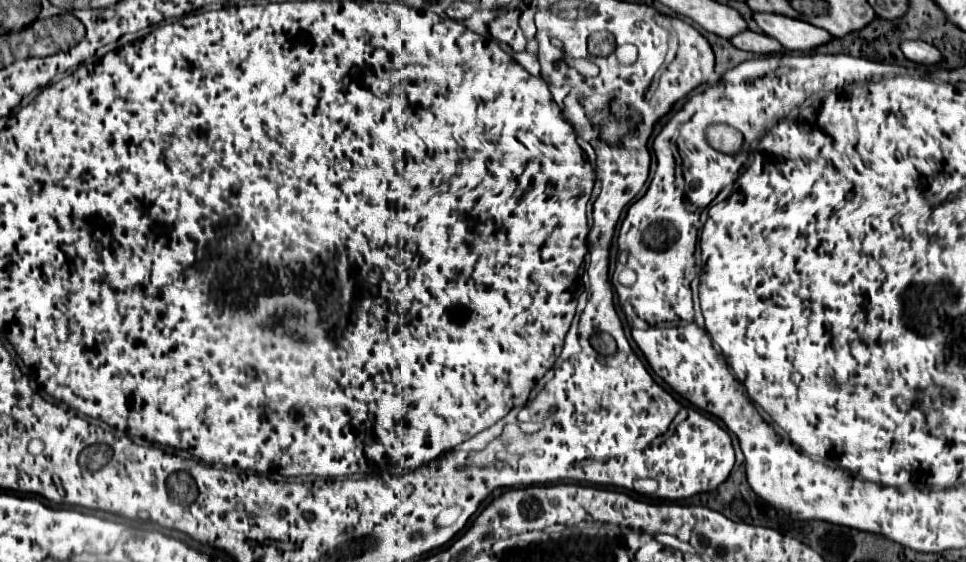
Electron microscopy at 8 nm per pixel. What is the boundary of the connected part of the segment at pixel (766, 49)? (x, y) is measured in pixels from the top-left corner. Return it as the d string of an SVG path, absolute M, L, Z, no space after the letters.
M748 29L738 33L738 37L732 37L730 43L738 49L752 51L752 53L778 53L778 51L782 51L782 45L776 39L772 39L764 33L748 31Z

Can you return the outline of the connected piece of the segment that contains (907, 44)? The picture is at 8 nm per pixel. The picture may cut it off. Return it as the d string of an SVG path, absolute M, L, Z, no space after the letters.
M902 41L900 49L906 59L910 59L914 63L924 63L924 65L934 65L942 57L940 51L926 41Z

